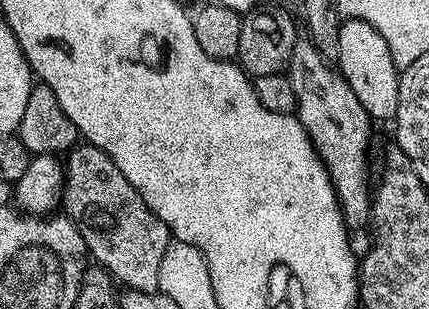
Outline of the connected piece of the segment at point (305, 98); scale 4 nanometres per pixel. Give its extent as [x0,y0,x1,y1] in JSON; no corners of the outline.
[287,39,371,231]

